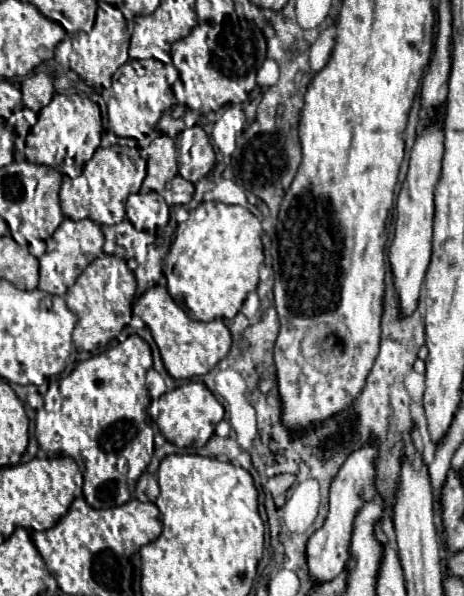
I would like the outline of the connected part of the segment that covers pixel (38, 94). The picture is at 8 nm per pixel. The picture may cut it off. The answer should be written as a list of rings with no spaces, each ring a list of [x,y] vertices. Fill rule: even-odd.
[[[35,73],[35,75],[29,75],[21,83],[21,93],[23,93],[25,107],[37,113],[41,107],[49,105],[49,101],[55,95],[55,87],[53,87],[53,81],[45,73]]]

